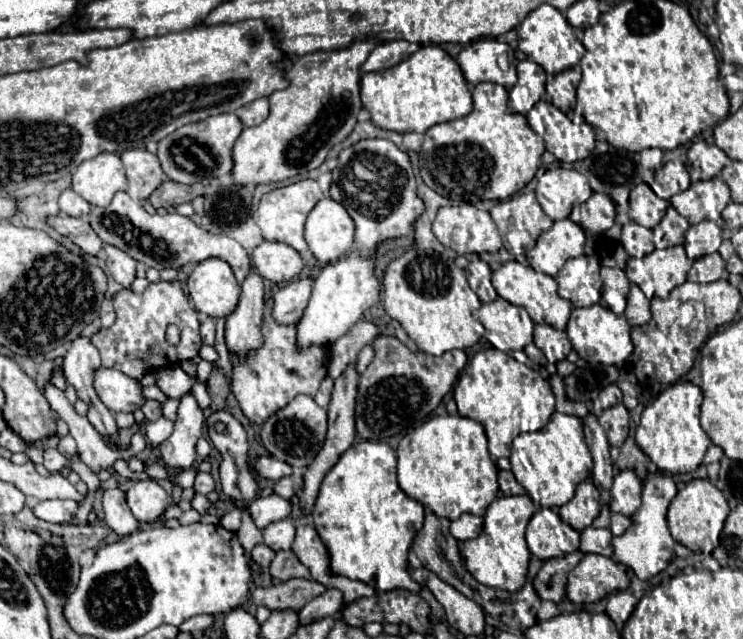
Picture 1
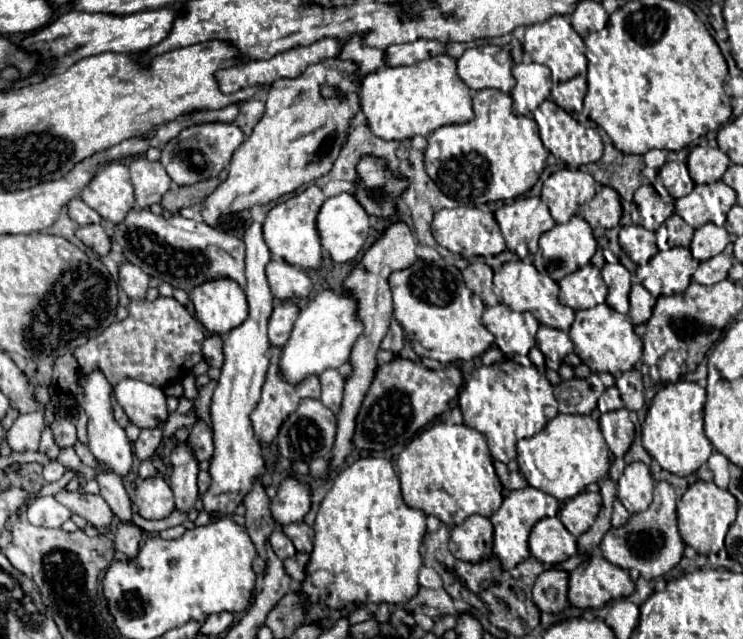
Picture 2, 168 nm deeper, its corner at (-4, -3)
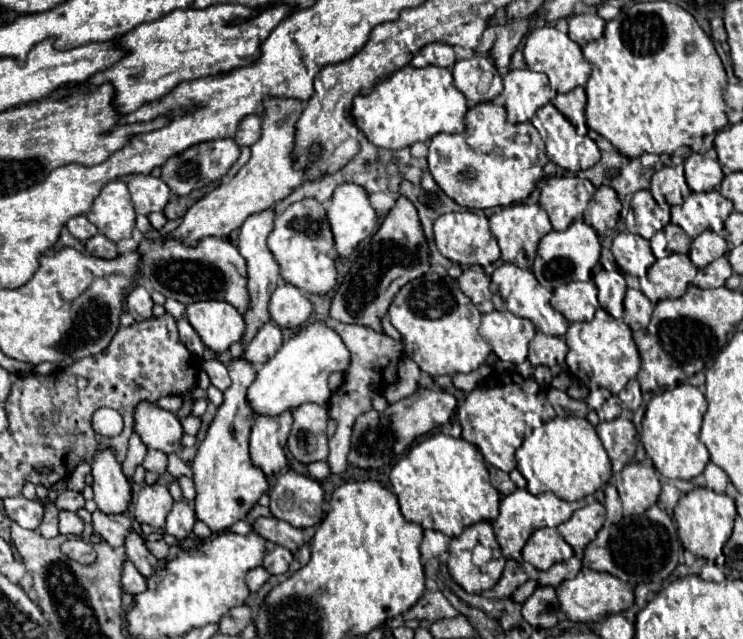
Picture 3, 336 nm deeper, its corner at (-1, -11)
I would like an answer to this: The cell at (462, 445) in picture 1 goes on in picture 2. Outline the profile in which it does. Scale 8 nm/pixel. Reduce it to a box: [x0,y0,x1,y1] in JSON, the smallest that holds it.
[398,424,502,526]

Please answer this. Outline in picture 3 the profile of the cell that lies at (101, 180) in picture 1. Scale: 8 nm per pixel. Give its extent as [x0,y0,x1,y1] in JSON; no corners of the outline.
[87,180,135,242]

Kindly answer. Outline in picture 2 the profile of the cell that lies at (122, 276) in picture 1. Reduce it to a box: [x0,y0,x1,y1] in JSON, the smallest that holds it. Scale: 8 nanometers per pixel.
[120,262,148,298]

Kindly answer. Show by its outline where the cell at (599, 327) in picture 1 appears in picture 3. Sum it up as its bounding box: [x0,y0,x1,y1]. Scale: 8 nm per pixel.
[565,308,641,394]

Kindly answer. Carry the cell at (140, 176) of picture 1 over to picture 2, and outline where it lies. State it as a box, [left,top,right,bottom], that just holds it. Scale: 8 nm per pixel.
[130,156,170,208]

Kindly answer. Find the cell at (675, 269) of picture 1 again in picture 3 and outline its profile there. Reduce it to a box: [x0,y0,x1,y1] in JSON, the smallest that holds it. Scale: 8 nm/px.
[641,254,697,304]

